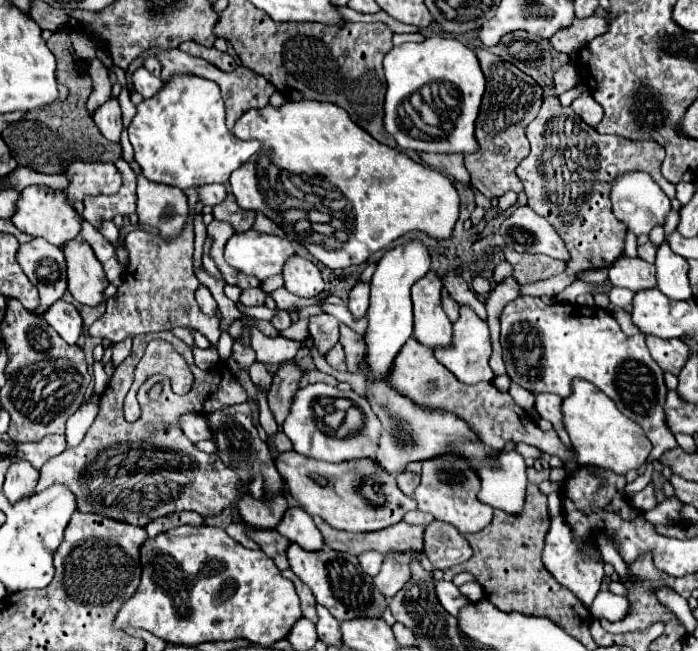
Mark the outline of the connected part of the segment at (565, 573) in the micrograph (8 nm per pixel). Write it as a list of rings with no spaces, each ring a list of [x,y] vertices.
[[[557,515],[551,519],[551,529],[545,539],[545,549],[543,549],[543,563],[547,571],[569,591],[579,601],[585,601],[585,607],[589,607],[599,593],[601,581],[603,581],[603,561],[589,561],[589,557],[581,557],[577,553],[577,545],[573,545],[573,537],[569,533],[567,521],[563,521],[563,515]]]

